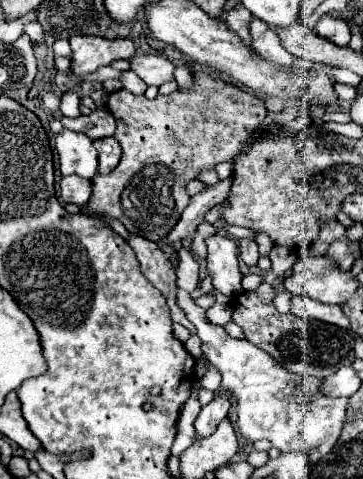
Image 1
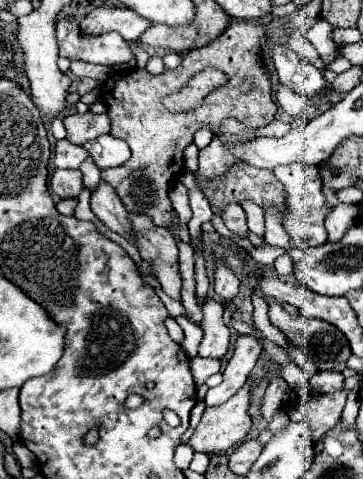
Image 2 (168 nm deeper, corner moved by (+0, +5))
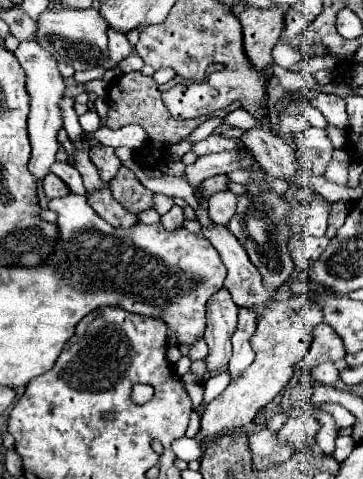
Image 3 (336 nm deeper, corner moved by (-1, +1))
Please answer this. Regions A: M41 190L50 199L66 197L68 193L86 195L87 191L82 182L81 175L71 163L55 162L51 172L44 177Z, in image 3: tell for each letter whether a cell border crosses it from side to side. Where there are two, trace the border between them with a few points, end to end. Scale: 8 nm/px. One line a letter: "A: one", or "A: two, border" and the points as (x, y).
A: two, border (49, 172), (53, 172), (70, 191)

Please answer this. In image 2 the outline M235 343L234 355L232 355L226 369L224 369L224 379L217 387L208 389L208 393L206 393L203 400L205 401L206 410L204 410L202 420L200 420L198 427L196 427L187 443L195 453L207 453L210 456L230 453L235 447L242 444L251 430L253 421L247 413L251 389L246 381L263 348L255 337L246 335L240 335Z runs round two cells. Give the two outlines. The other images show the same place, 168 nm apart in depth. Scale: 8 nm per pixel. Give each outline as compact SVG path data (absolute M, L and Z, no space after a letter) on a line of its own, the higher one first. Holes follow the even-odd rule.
M240 335L235 342L234 355L224 369L223 380L217 387L208 389L204 397L206 407L217 407L226 403L246 384L248 375L262 353L262 346L255 337Z
M244 384L236 395L233 395L231 399L228 399L226 403L222 403L222 405L206 407L204 414L202 414L202 420L200 420L198 427L196 427L187 443L195 453L207 453L210 456L213 454L227 454L233 451L239 444L242 444L243 440L247 438L253 423L247 413L251 398L251 389L249 387L249 385Z

